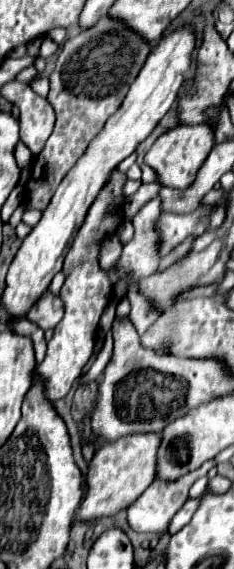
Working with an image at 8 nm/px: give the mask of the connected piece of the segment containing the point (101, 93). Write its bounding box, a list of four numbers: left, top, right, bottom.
[27,17,151,211]

